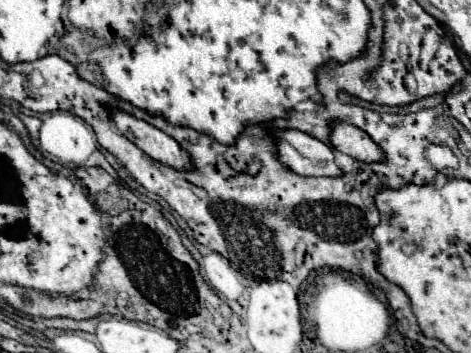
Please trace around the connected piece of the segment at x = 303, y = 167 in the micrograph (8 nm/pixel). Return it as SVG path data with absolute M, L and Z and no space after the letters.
M286 130L276 134L280 162L302 176L342 176L342 168L336 164L334 148L320 142L318 138Z

